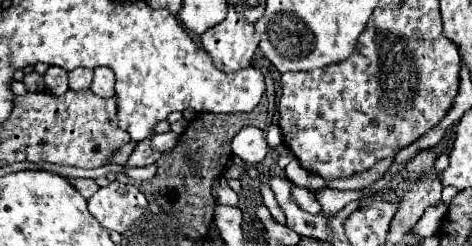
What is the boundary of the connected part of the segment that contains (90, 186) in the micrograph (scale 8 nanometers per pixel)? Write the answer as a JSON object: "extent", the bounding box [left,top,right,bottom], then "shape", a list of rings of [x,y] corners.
{"extent":[73,179,99,199],"shape":[[[73,179],[73,187],[75,187],[85,199],[89,199],[89,197],[99,189],[93,179]]]}

